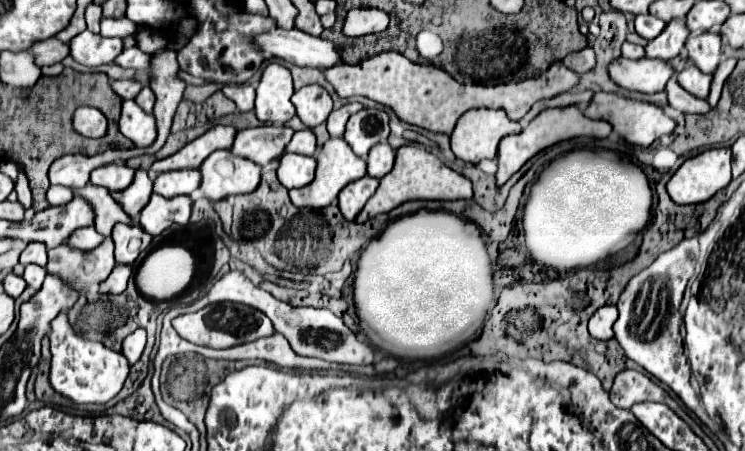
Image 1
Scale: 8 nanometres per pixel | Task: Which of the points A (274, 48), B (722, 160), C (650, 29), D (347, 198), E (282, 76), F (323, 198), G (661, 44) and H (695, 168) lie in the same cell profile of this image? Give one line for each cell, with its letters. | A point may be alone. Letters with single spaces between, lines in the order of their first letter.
A
B H
C
D
E
F
G

